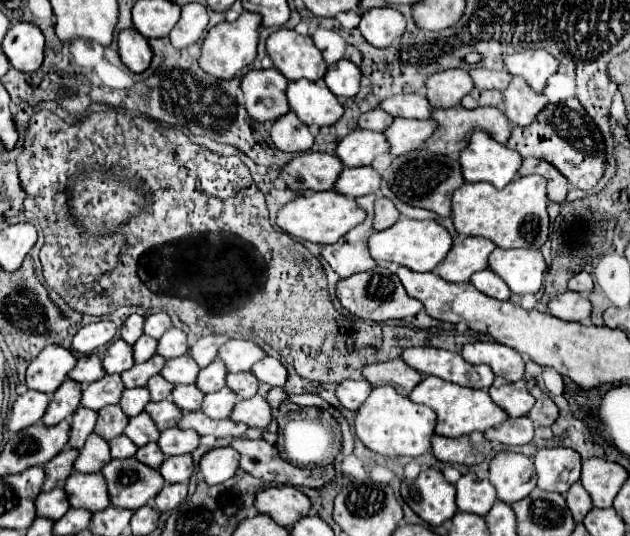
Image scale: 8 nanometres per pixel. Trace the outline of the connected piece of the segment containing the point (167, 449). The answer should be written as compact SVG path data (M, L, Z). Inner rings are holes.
M182 428L166 430L166 432L162 432L162 436L158 440L158 446L166 456L182 454L182 452L176 452L176 450L194 452L198 448L198 444L200 444L200 434L192 432L192 430L182 430Z

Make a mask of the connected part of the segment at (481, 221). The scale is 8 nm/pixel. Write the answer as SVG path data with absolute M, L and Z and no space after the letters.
M538 174L520 176L502 190L488 182L462 184L452 196L452 218L458 234L488 236L500 248L534 248L548 240L548 194L546 180Z

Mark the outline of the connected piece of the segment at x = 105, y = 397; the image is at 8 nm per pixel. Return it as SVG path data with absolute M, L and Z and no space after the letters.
M108 374L102 380L96 380L82 390L82 406L90 410L100 410L108 404L118 404L124 392L124 382L118 374Z

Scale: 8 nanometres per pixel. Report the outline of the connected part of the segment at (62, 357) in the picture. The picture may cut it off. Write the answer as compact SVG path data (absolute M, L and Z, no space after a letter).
M48 346L32 360L26 370L26 386L38 392L52 394L66 380L68 372L76 366L76 356L72 350L62 346Z

